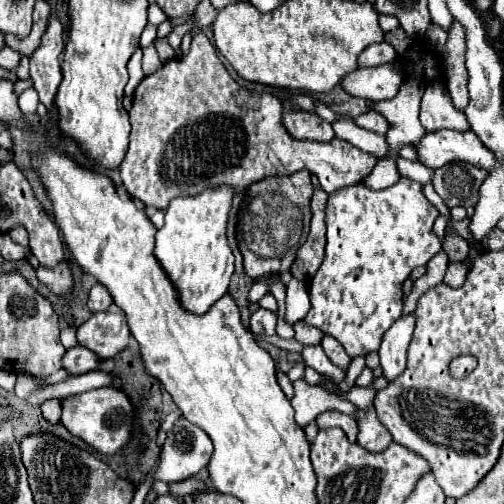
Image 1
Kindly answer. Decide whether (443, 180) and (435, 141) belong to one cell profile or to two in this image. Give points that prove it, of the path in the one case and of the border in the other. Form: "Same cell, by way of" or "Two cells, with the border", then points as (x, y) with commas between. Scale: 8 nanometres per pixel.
Two cells, with the border (435, 169), (441, 168), (449, 163), (466, 162), (468, 164), (478, 166), (478, 168), (483, 168), (484, 170), (486, 170), (486, 172), (489, 172)

